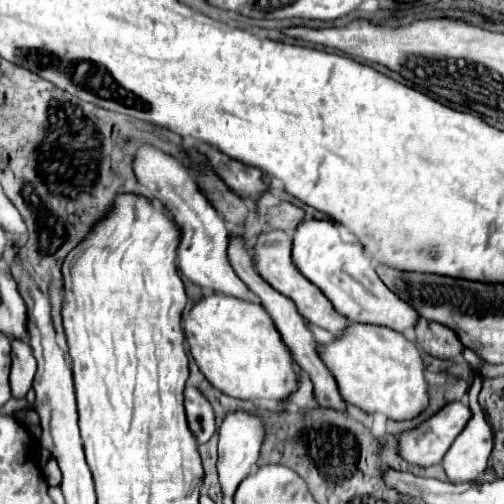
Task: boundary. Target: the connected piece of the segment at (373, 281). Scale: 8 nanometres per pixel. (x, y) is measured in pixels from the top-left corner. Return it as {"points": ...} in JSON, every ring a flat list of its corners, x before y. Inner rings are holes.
{"points":[[305,221,299,225,293,239,293,263,297,269,321,289,333,303,333,309,349,321,385,325,395,331,405,331,415,325,417,311,391,293,375,273,373,261,363,255,357,245,347,245,339,237,339,229,329,221]]}

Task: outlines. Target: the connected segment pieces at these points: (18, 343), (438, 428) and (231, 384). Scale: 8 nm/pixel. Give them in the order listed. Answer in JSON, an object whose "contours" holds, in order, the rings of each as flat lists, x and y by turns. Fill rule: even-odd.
{"contours":[[[11,339,11,359,13,359,11,391,13,391,13,397,21,399,31,389,37,363,31,347,21,339]],[[461,401,447,403,433,417,429,417,425,423,421,423,417,429,409,429,409,431,399,433,397,435,397,453,409,465,417,465,417,467,439,465,441,459,443,459,443,453,451,447,451,443,463,431,463,427,467,425,469,419,471,419,471,411,469,411,467,405,463,405]],[[219,293,201,297,183,317,183,333,201,373,225,395,281,401,297,387,297,363,285,351,271,317,257,303]]]}

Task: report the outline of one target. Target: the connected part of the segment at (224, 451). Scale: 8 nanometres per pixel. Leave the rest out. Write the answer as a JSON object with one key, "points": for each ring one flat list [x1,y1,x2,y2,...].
{"points":[[229,411,219,427,219,461,217,461,217,471,219,471,219,483,221,491,225,495,233,495,237,485,255,471,257,459,261,455,261,445,265,441,265,421,257,413,249,411]]}

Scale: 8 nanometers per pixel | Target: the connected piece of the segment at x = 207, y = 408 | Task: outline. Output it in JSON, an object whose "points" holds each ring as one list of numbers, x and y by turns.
{"points":[[193,385,185,389,185,413,197,441,207,443,215,433,215,413,209,399]]}

